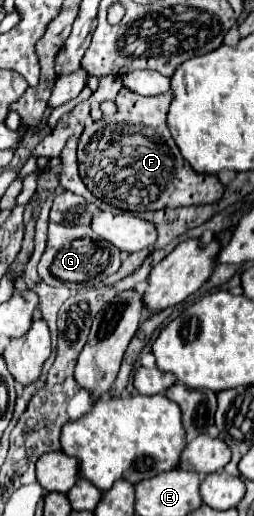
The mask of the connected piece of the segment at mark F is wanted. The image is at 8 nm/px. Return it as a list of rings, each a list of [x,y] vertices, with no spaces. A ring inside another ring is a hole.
[[[121,89],[115,99],[117,113],[85,127],[77,147],[77,163],[81,181],[97,199],[133,213],[205,205],[221,199],[223,185],[217,175],[207,177],[195,173],[179,153],[165,123],[171,99],[171,91],[145,97],[129,89]],[[137,129],[149,129],[151,135],[141,137]]]

